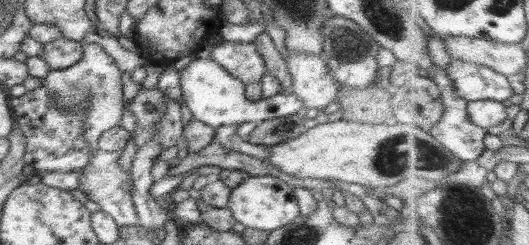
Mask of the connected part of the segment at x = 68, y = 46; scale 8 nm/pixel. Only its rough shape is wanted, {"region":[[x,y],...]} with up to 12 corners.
{"region":[[61,36],[44,43],[40,57],[51,70],[80,60],[83,44]]}

